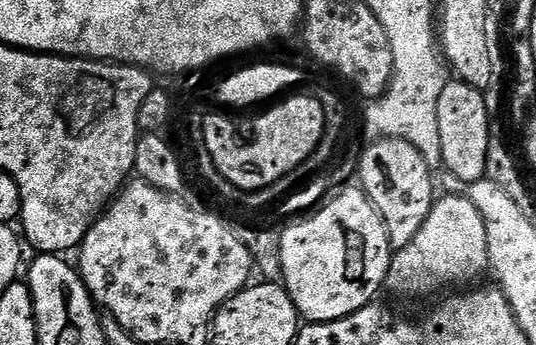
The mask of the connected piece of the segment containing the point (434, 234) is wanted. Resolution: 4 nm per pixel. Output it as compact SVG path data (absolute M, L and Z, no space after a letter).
M466 195L443 196L436 199L425 226L417 230L417 238L409 246L398 249L392 255L387 271L386 291L399 296L431 296L442 288L454 284L467 284L489 268L489 246L485 234L485 222Z

